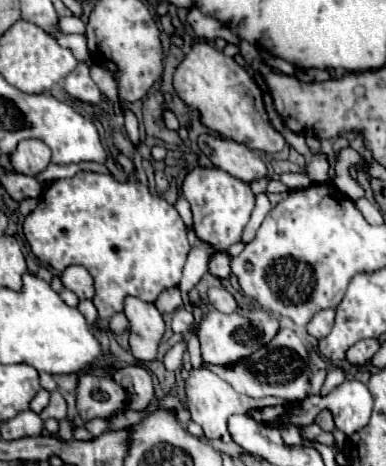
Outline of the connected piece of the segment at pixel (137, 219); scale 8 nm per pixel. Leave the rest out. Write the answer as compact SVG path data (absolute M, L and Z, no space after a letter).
M81 171L73 179L53 181L39 197L37 209L25 217L23 233L31 251L41 259L41 263L55 269L55 273L63 273L69 265L83 265L91 271L97 291L93 303L103 321L109 321L115 313L123 311L123 299L127 295L153 303L163 289L179 285L189 253L187 227L173 205L151 195L151 191L141 183L119 183L109 175L89 171Z

